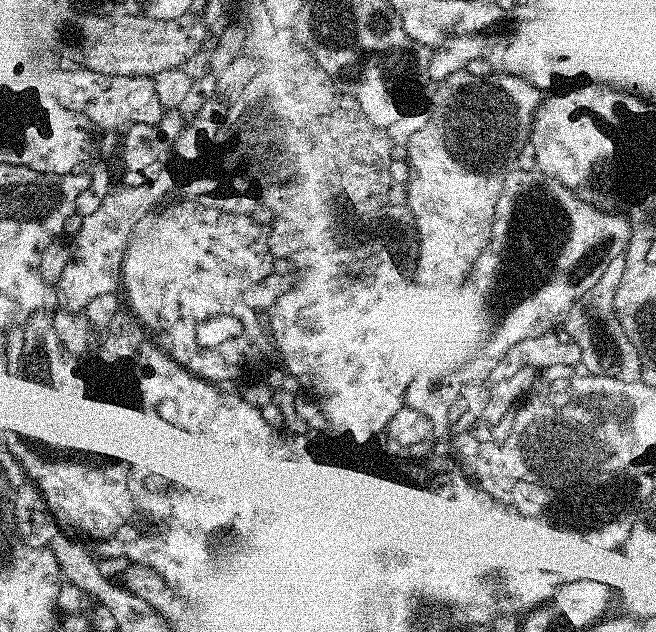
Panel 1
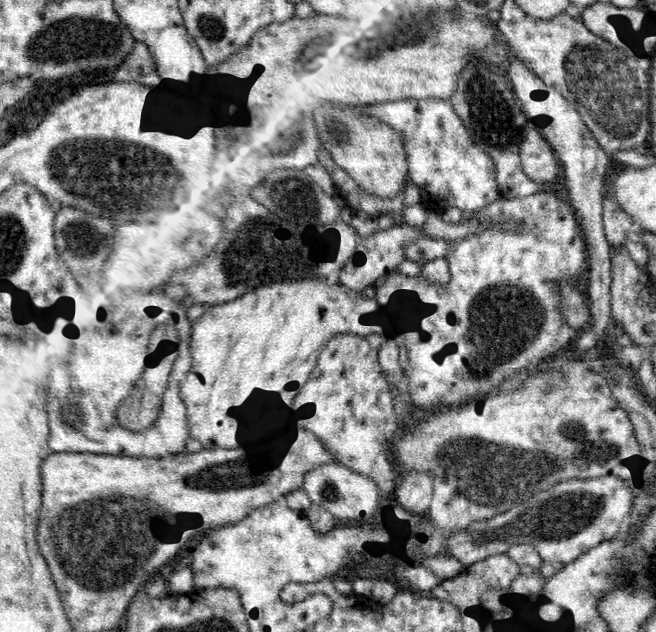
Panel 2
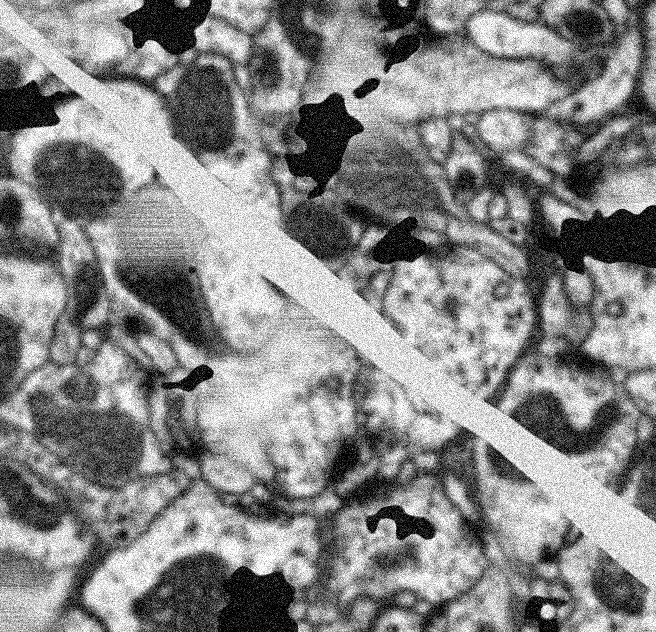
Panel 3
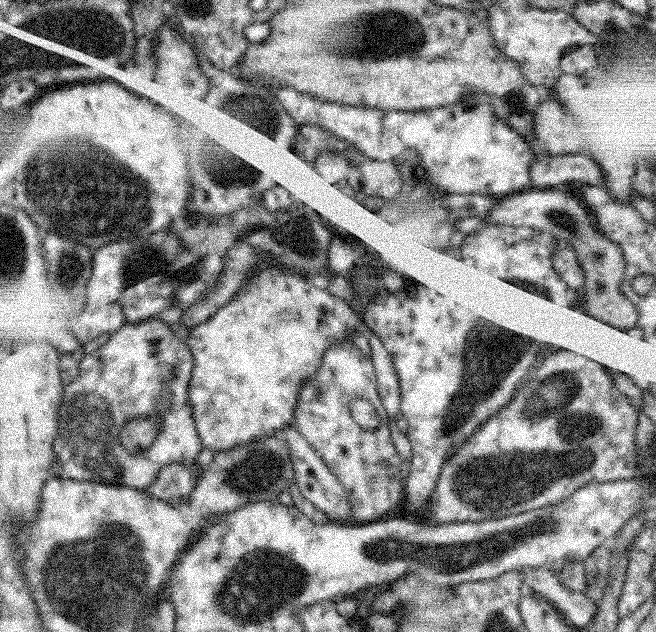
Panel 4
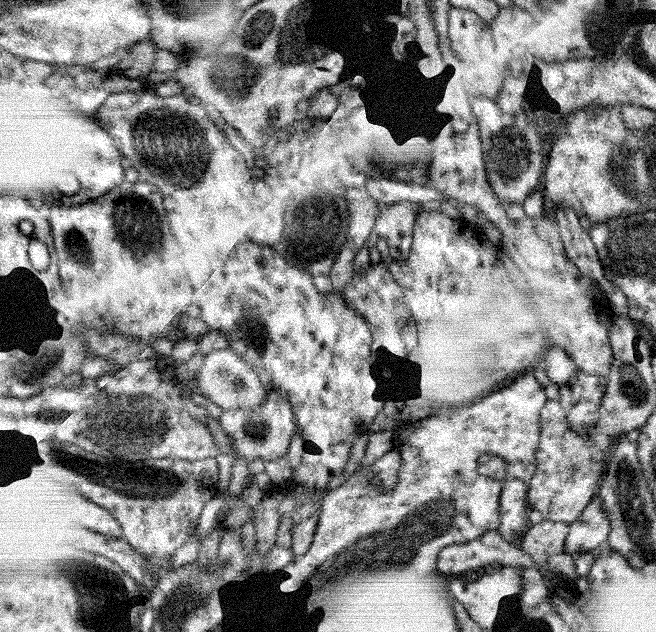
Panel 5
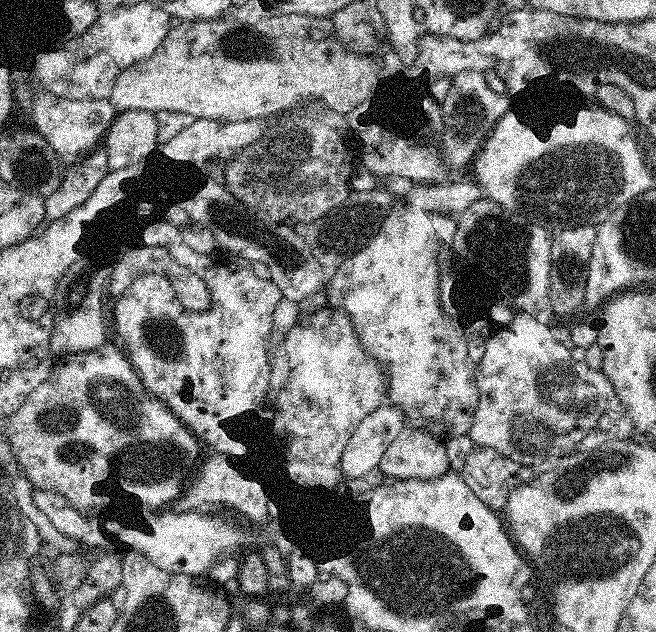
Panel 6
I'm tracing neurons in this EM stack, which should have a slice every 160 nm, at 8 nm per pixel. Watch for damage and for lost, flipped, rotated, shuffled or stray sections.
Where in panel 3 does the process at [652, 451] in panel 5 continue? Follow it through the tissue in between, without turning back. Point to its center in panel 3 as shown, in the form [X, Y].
[617, 584]

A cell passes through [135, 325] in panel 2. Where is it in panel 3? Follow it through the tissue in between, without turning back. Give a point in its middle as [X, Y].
[100, 419]

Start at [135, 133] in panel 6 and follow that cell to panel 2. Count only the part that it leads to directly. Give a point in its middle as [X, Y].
[539, 162]

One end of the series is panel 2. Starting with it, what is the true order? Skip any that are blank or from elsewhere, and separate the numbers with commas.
2, 4, 6, 3, 1, 5

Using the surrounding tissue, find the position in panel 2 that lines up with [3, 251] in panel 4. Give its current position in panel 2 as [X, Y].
[7, 226]

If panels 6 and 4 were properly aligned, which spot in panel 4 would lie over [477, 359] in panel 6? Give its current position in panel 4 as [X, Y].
[177, 368]

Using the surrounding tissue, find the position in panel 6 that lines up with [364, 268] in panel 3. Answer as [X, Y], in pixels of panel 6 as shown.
[295, 272]

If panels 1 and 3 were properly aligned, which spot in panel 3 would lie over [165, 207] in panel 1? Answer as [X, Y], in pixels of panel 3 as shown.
[483, 247]

